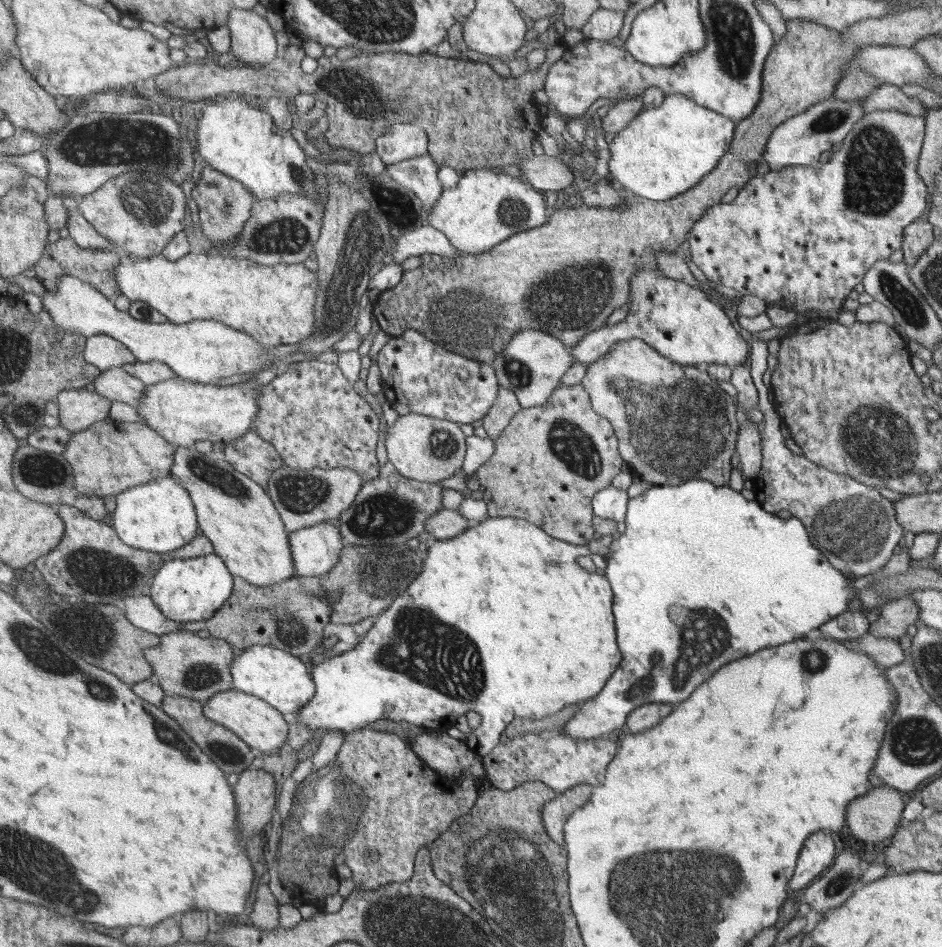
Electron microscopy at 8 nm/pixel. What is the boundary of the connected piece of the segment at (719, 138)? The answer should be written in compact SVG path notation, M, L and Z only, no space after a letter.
M673 94L664 97L658 107L644 109L627 124L620 133L613 135L609 144L611 159L610 173L624 186L625 192L650 200L666 201L690 191L692 187L714 171L731 146L736 123L712 109L704 108L690 97Z

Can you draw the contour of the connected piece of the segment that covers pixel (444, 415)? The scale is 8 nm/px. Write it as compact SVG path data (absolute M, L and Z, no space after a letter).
M408 328L400 336L392 338L382 347L377 354L378 366L382 373L382 392L400 415L418 413L440 420L448 420L453 423L470 424L475 420L484 420L488 411L499 398L503 384L500 384L496 369L492 363L470 359L459 353L445 349L442 345L431 341L426 334Z

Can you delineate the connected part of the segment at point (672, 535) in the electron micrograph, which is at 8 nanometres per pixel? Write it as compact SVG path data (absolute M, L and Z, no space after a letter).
M690 480L680 485L654 485L653 488L630 499L627 506L625 519L626 532L612 541L607 553L609 564L603 568L603 575L608 579L613 590L612 615L617 628L617 640L623 652L623 660L620 667L607 684L594 699L588 699L575 714L568 720L563 728L563 734L576 741L590 741L598 736L607 735L613 730L618 730L627 722L627 716L636 707L652 702L664 703L675 706L677 703L692 696L696 687L704 680L714 675L722 664L728 664L730 660L738 660L746 654L754 654L760 648L766 646L778 646L800 639L810 630L820 628L831 618L848 611L848 603L856 596L852 576L843 574L838 570L818 547L808 538L807 528L796 517L782 519L777 514L768 512L758 501L750 502L740 494L734 492L730 486L719 486L706 480Z

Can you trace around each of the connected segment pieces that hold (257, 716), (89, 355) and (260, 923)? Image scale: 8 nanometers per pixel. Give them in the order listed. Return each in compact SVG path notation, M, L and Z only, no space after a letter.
M234 688L224 690L212 698L206 699L204 712L209 719L235 732L240 736L240 740L246 742L258 754L279 754L280 747L286 744L289 725L287 716L260 697L246 694Z
M108 335L87 337L83 361L94 364L101 371L122 367L137 360L135 354L122 342Z
M258 882L255 885L254 894L256 895L256 901L247 920L263 931L276 928L278 926L278 916L280 916L280 913L278 914L279 905L268 887L268 882Z

